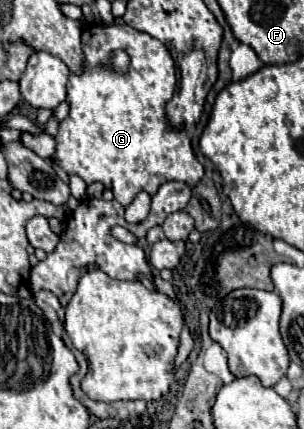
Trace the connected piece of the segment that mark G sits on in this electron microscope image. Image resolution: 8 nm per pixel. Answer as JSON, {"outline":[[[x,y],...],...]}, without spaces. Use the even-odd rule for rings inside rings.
{"outline":[[[90,23],[82,31],[82,49],[90,67],[82,75],[70,75],[68,117],[56,133],[56,153],[66,173],[80,175],[86,183],[102,183],[114,191],[114,199],[128,207],[140,193],[156,193],[168,181],[182,181],[190,189],[202,179],[204,167],[194,157],[186,129],[176,129],[166,117],[166,103],[174,95],[174,61],[166,45],[130,25]],[[114,49],[130,55],[134,67],[126,75],[102,65]]]}

